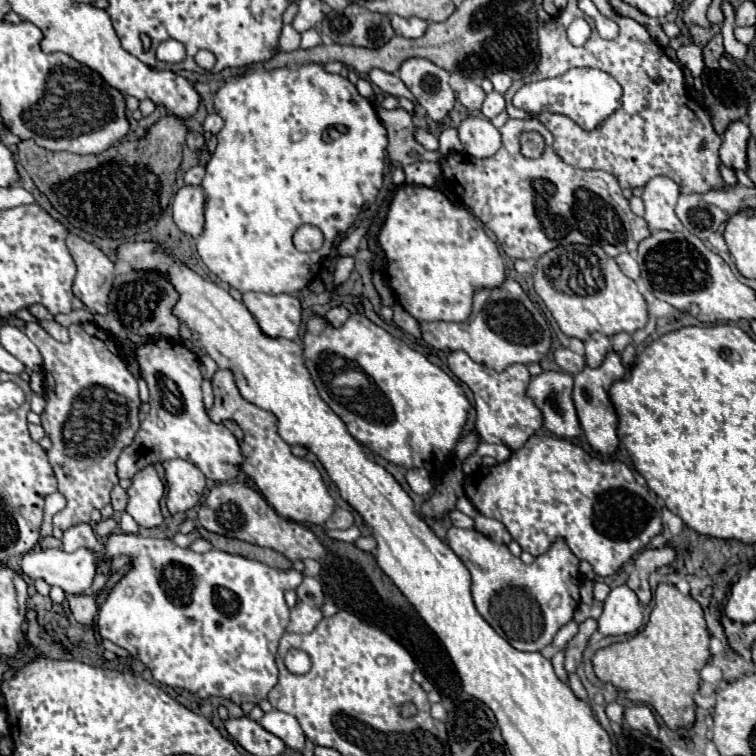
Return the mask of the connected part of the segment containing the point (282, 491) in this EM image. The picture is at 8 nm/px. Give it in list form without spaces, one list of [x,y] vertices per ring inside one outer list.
[[[218,370],[212,378],[212,388],[214,408],[210,410],[210,418],[216,424],[232,420],[244,432],[244,440],[240,442],[244,462],[238,468],[256,482],[260,494],[280,516],[290,518],[298,524],[324,524],[334,512],[334,498],[326,490],[318,468],[290,452],[290,446],[276,432],[274,416],[240,396],[230,370]]]

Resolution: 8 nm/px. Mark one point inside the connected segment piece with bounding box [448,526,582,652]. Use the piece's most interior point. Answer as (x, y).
(526, 606)

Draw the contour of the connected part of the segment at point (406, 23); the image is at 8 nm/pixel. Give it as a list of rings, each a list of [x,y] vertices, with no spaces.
[[[392,16],[392,28],[396,34],[404,38],[418,38],[428,30],[428,22],[422,18],[402,18],[402,16]]]

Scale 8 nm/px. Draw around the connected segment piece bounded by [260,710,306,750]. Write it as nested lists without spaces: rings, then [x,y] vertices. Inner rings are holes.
[[[272,710],[268,714],[264,714],[264,718],[260,720],[260,724],[272,732],[274,736],[278,736],[280,740],[284,740],[284,744],[292,750],[302,750],[304,748],[304,742],[306,742],[306,736],[298,724],[298,720],[286,712],[278,712],[278,710]]]

